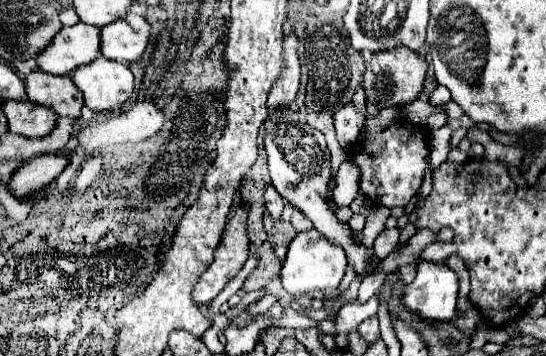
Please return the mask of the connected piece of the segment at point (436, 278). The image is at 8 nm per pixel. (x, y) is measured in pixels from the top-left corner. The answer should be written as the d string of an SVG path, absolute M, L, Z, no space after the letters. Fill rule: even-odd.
M419 262L415 280L405 286L405 306L427 320L451 320L459 296L459 278L443 262Z

